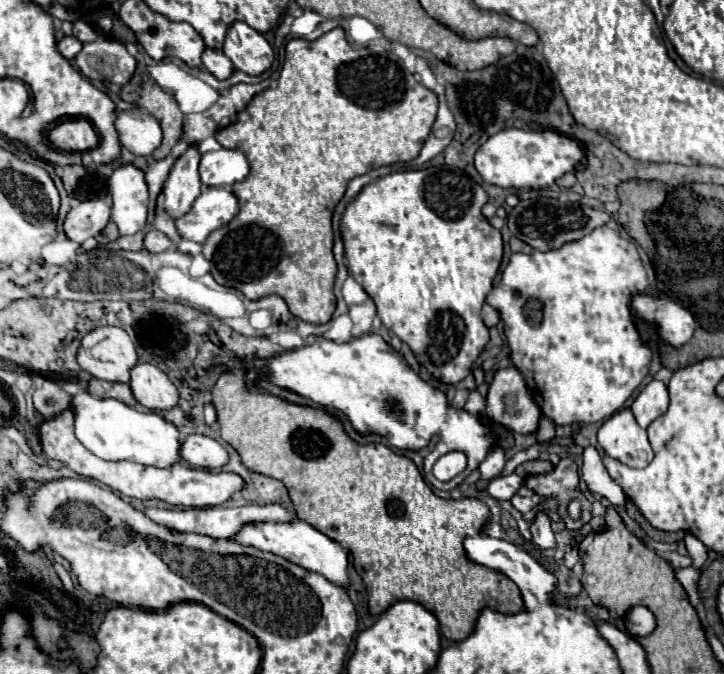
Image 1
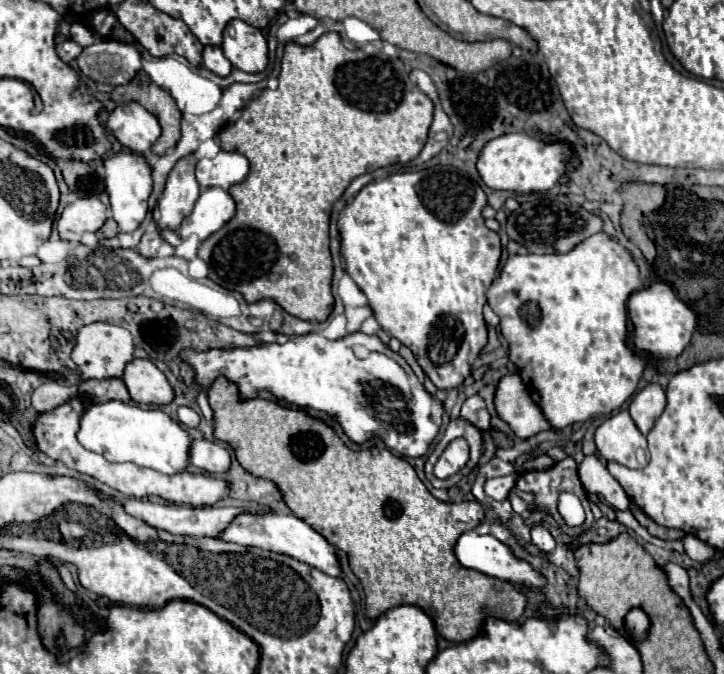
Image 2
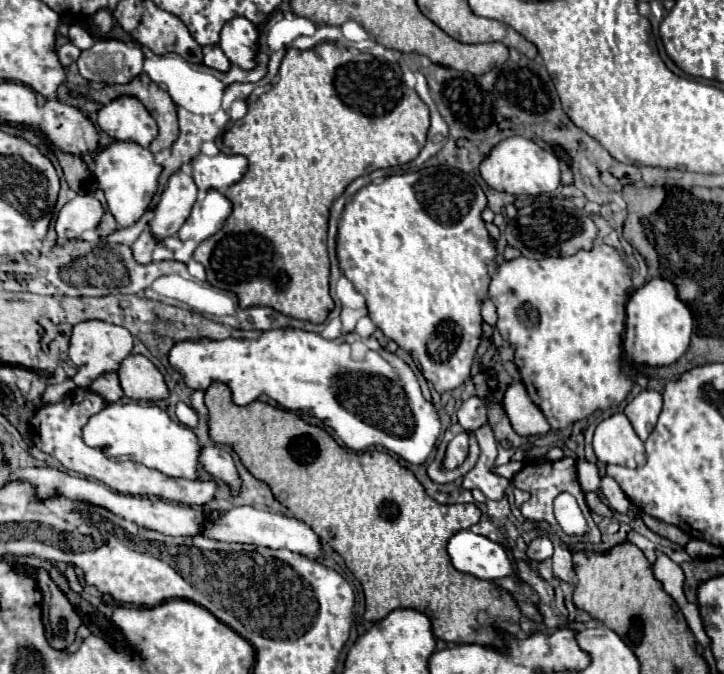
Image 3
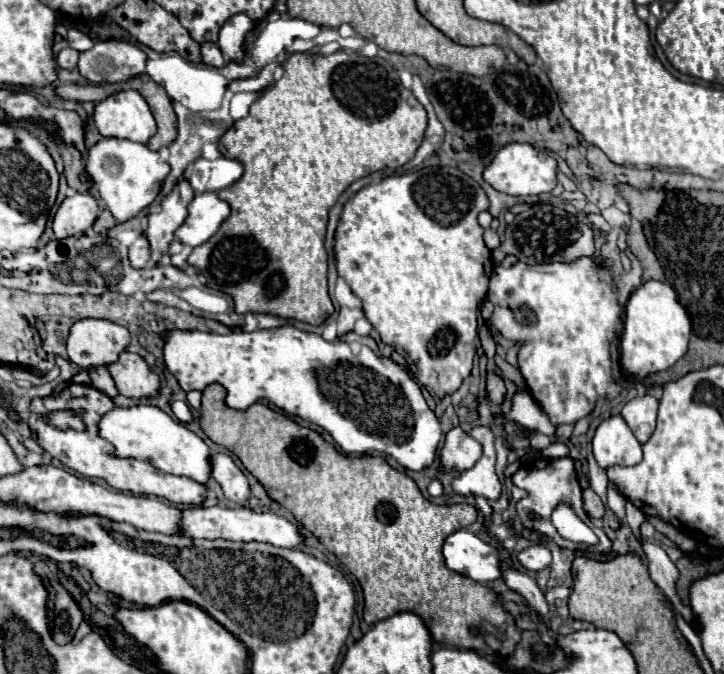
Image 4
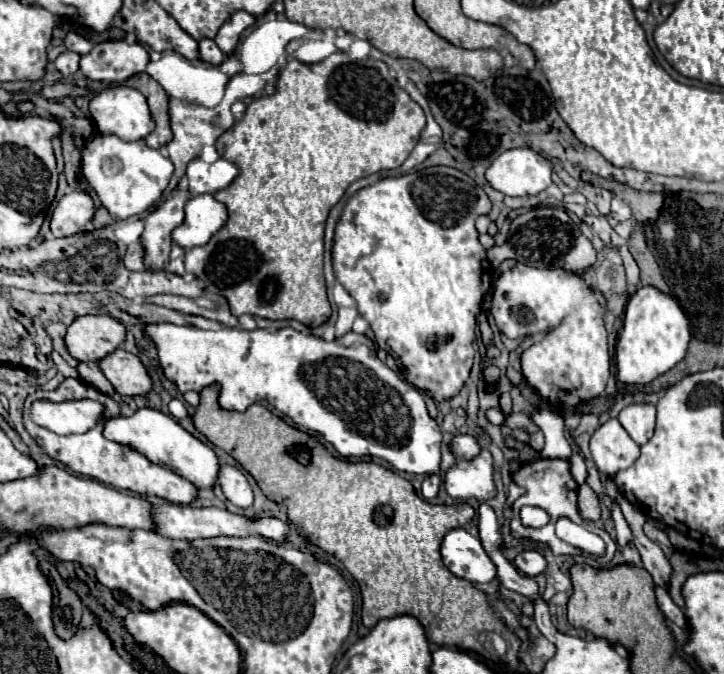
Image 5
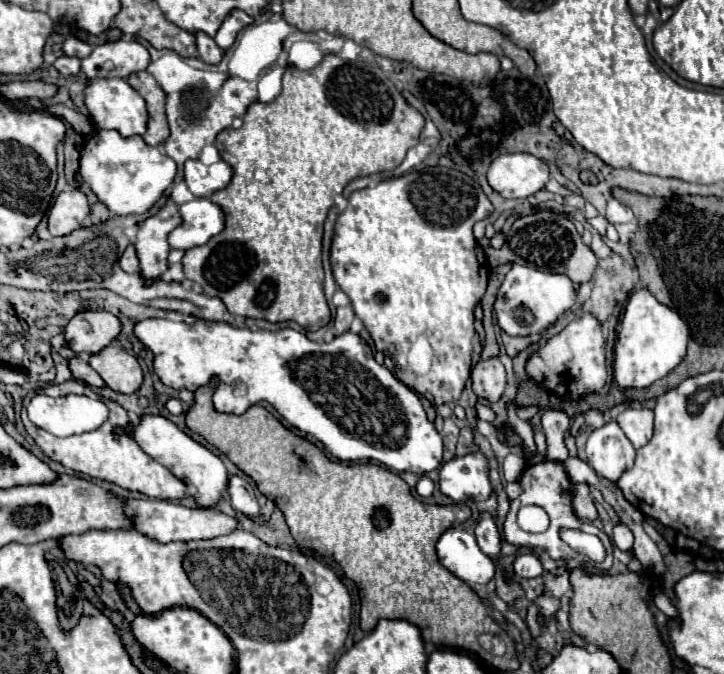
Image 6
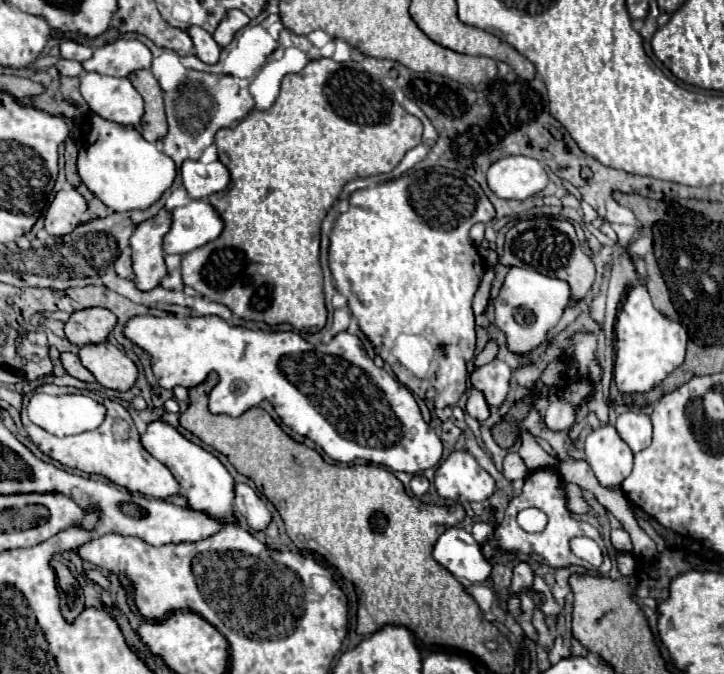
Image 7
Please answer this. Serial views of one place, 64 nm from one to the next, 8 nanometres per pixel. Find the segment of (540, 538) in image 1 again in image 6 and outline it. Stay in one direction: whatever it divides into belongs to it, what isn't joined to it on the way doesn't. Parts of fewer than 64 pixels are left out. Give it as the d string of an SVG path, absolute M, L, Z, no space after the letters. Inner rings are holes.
M534 554L516 556L516 562L514 562L516 578L534 578L534 576L540 576L542 572L544 572L544 568L542 568L542 562L538 556L534 556Z

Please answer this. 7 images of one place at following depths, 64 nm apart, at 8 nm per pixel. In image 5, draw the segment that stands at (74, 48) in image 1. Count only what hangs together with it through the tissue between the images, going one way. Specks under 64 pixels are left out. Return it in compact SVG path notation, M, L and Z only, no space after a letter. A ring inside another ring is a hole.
M62 52L58 58L56 58L56 68L64 74L64 76L72 76L76 70L78 70L78 62L80 62L80 54L76 52Z

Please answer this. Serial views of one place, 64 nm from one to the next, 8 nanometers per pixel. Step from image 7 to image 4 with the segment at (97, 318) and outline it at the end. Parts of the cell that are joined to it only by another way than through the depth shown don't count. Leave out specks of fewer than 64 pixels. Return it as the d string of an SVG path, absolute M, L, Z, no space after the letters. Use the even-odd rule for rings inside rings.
M84 318L78 320L72 328L70 328L70 336L68 336L68 356L70 360L80 368L80 372L76 376L72 376L72 382L76 384L92 384L88 370L98 368L98 366L108 366L114 364L120 358L120 352L126 352L126 348L130 346L130 332L120 326L114 324L110 320L94 320L94 318Z

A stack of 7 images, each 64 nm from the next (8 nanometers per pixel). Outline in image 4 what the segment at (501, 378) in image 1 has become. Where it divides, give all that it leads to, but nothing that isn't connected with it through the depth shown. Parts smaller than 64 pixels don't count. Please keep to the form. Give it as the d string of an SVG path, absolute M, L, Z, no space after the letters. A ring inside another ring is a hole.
M522 388L512 396L512 412L510 418L532 432L542 432L546 436L554 434L554 426L548 416L540 410L540 406L530 398L530 394L522 392Z

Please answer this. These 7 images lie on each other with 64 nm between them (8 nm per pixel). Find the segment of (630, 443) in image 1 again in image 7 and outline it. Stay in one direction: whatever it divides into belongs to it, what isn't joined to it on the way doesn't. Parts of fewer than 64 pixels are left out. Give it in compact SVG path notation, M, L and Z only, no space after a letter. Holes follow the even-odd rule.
M612 424L600 426L586 438L586 462L604 486L620 488L620 482L632 472L632 456Z

